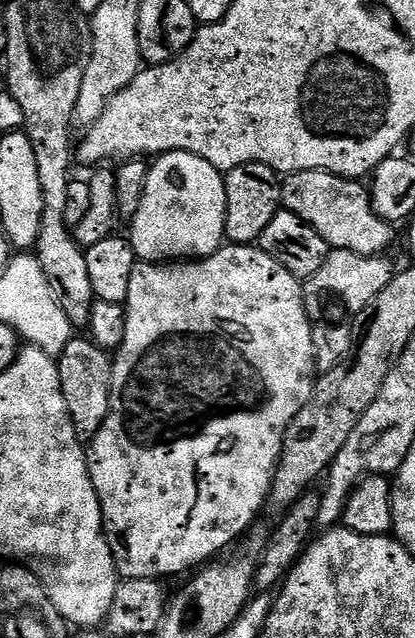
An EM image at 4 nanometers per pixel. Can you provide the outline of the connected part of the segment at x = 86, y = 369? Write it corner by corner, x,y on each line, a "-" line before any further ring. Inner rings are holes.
77,335
71,343
67,343
63,355
56,358
56,363
59,383
63,391
63,399
67,403
67,411
71,415
71,423
78,437
91,439
97,434
99,427
103,427
109,414
113,357
88,336

